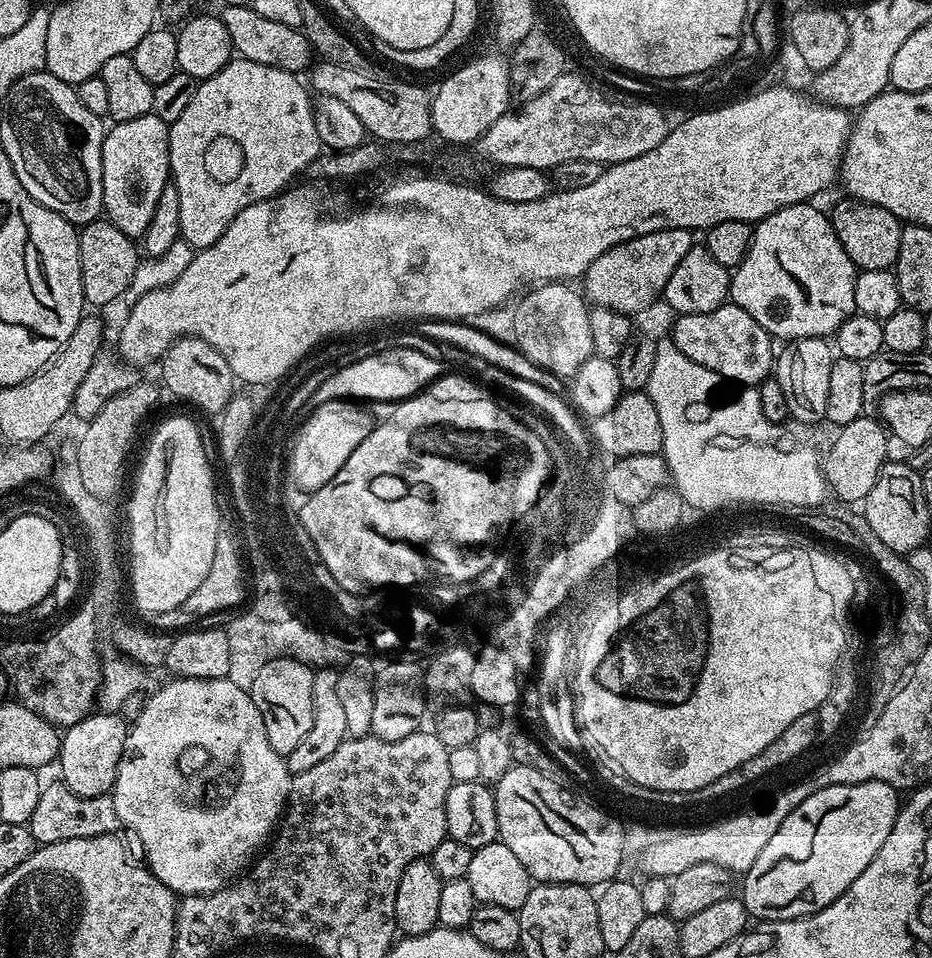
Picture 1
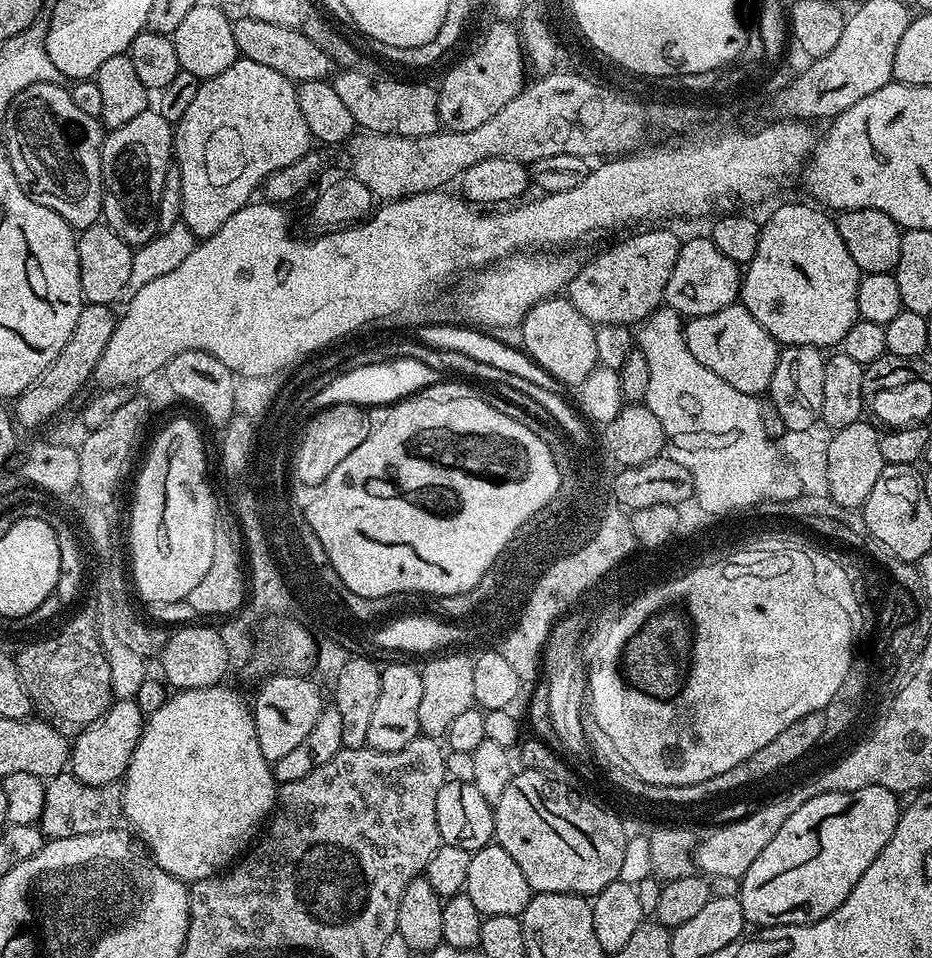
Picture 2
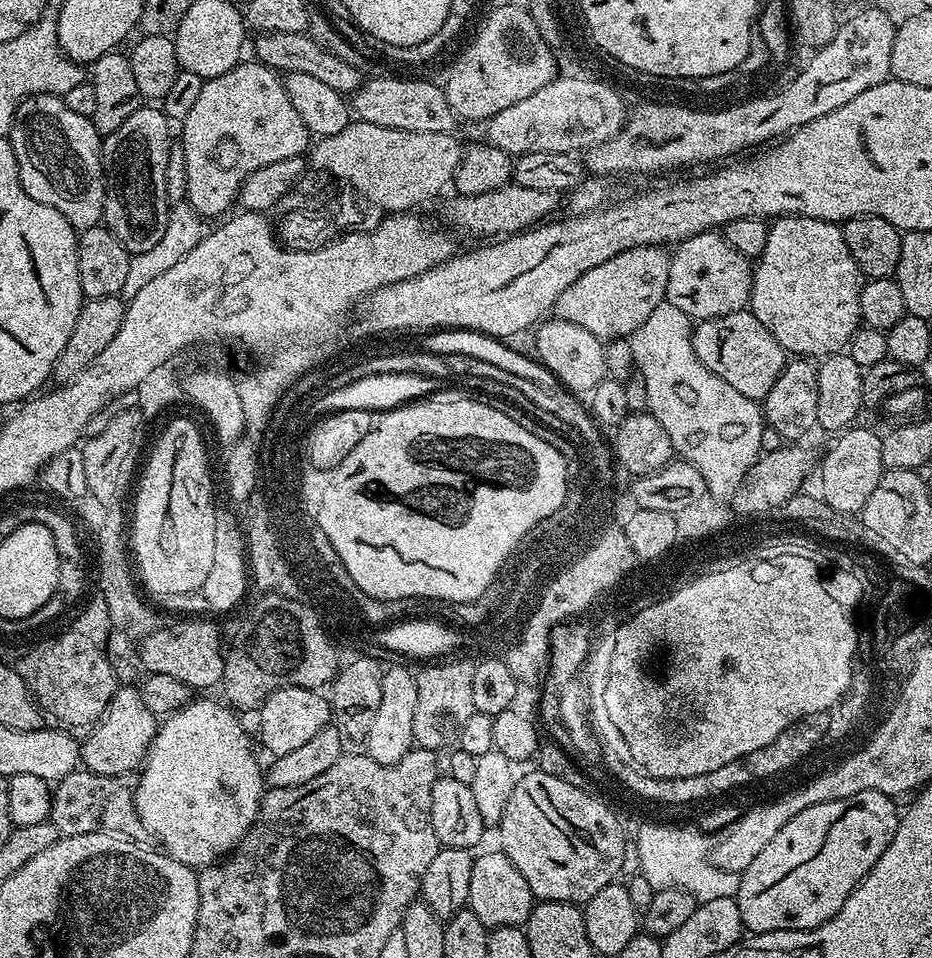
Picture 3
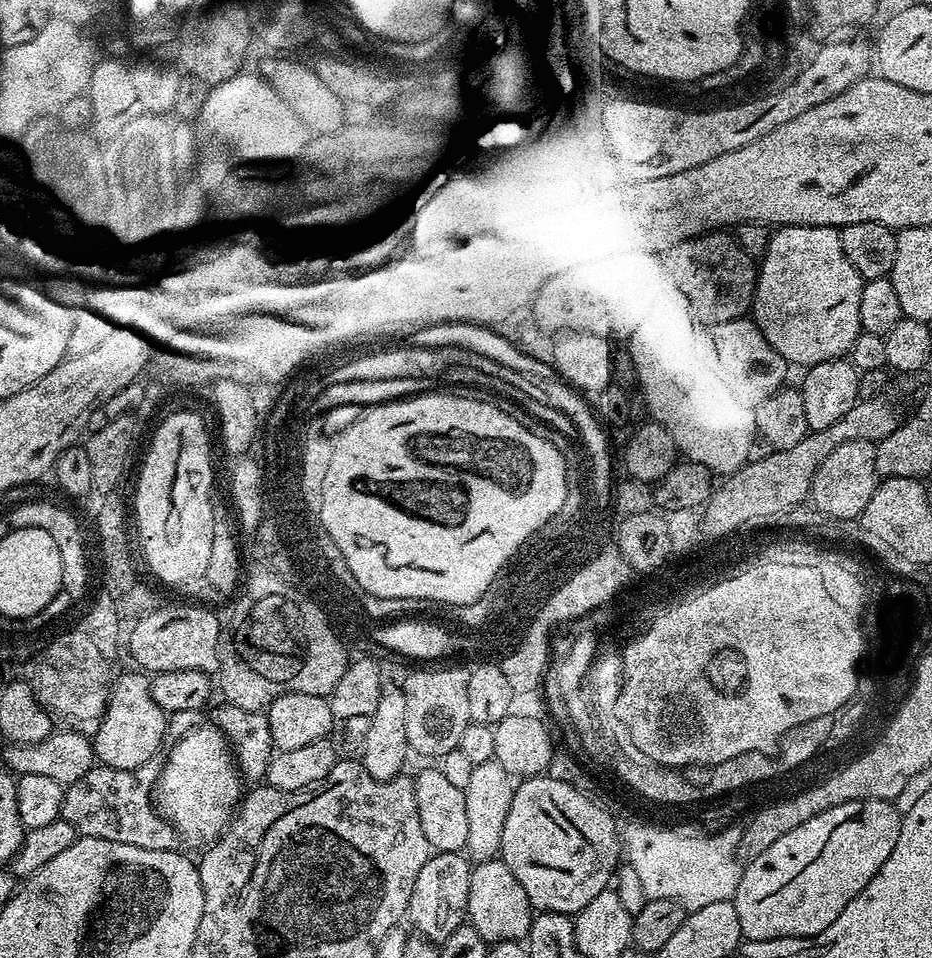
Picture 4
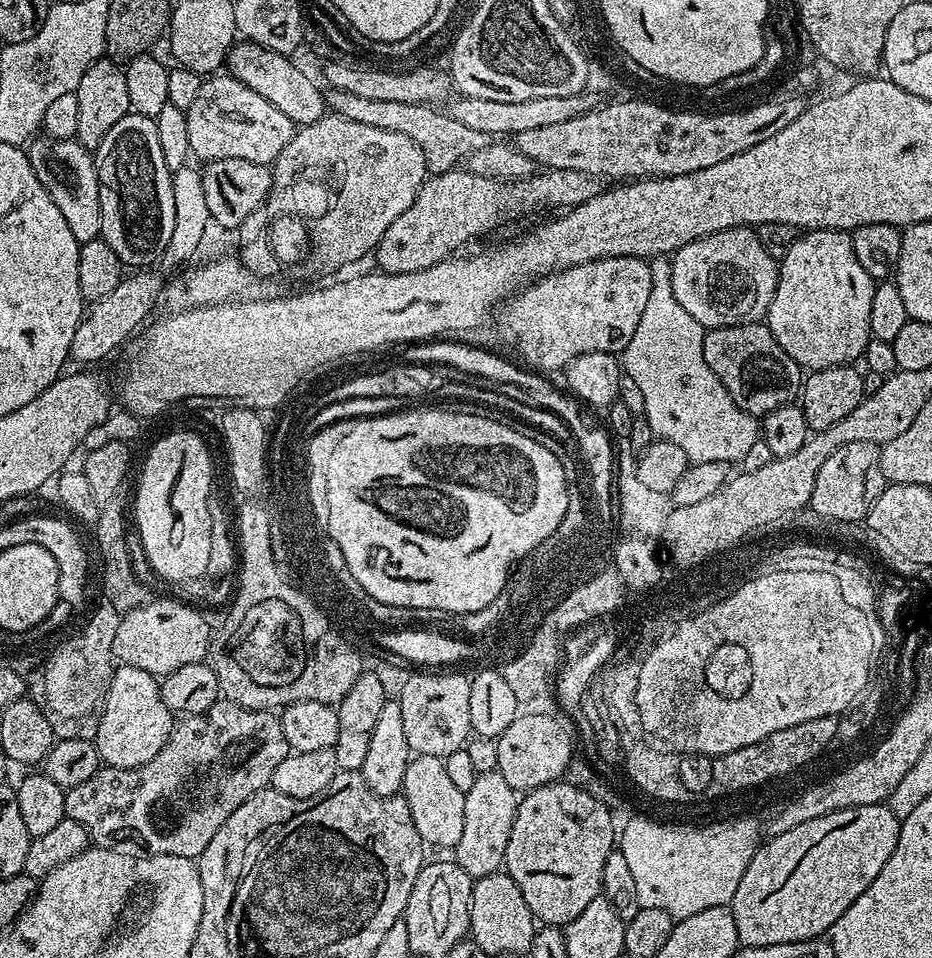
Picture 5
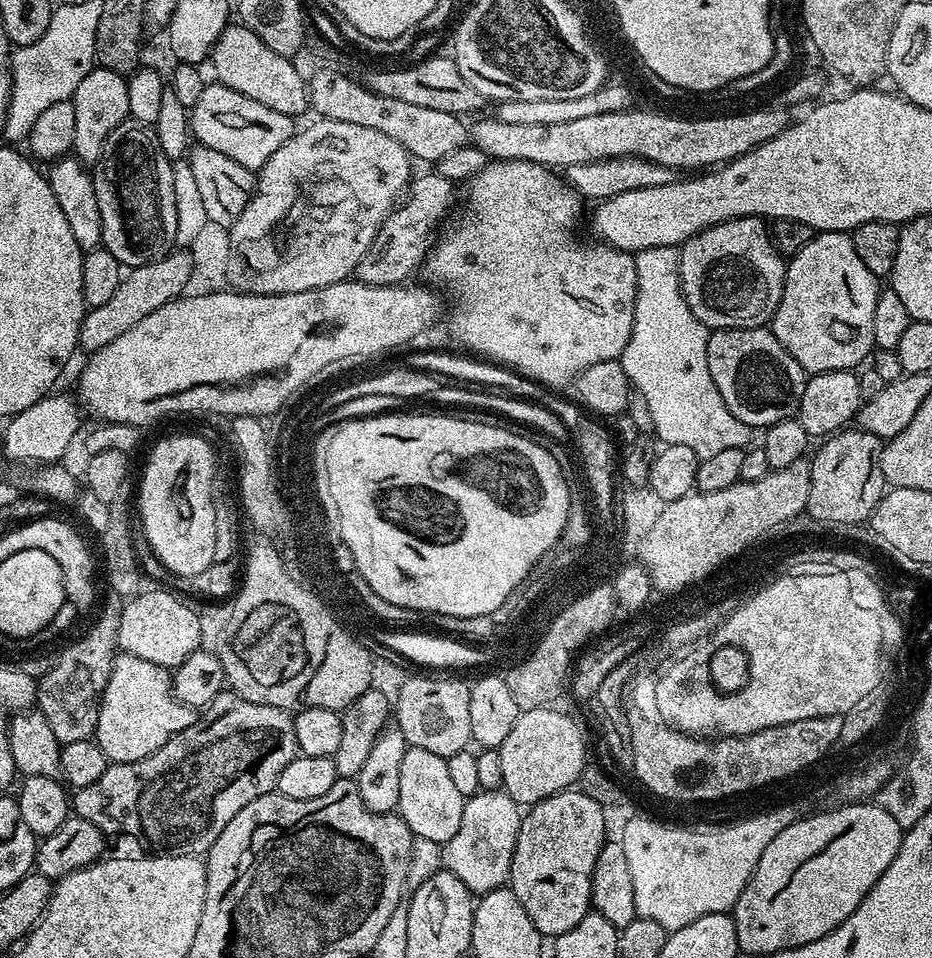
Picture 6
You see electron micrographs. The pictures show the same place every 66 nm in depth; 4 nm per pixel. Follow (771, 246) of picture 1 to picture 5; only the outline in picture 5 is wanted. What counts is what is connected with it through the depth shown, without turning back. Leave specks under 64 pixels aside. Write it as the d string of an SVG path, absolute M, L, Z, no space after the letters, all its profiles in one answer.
M838 228L805 231L784 250L778 263L780 277L766 317L767 326L774 334L778 346L782 346L782 350L786 350L786 354L790 354L790 358L794 358L801 369L814 372L859 361L868 341L872 339L870 302L874 302L876 284L872 276L862 270L858 258L854 258L851 235Z

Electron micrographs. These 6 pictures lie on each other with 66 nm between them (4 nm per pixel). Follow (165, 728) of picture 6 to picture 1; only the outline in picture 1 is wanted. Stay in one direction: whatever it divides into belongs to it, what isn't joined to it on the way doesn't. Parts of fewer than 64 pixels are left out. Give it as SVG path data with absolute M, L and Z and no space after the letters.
M96 710L76 725L63 729L58 757L59 779L74 794L94 798L107 797L111 793L118 774L118 762L122 758L122 750L128 737L129 725L126 720L124 724L123 719L125 717L115 711Z

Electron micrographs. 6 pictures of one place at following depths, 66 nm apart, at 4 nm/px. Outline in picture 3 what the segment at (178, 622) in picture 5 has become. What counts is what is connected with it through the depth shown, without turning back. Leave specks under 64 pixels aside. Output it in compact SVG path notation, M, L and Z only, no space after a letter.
M184 618L181 624L168 624L151 632L145 639L139 641L139 663L145 673L170 674L170 678L178 678L178 682L186 682L193 690L212 688L221 683L224 678L225 645L220 645L220 632L208 620L202 618Z

